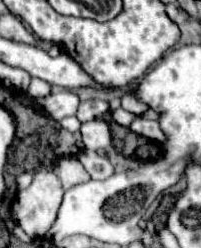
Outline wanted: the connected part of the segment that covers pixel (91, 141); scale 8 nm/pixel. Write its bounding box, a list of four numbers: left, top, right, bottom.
[80,119,112,151]

